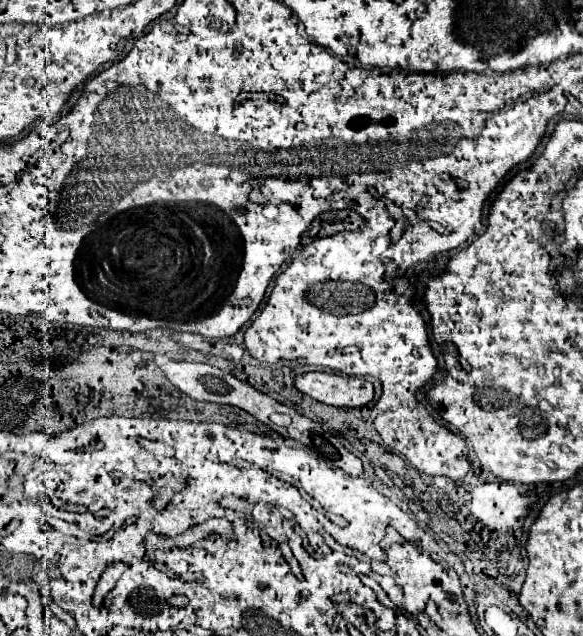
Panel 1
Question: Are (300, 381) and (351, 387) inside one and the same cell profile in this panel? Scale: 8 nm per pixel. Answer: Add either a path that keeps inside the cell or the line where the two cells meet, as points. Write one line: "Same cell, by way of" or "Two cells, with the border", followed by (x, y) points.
Same cell, by way of (320, 377)

